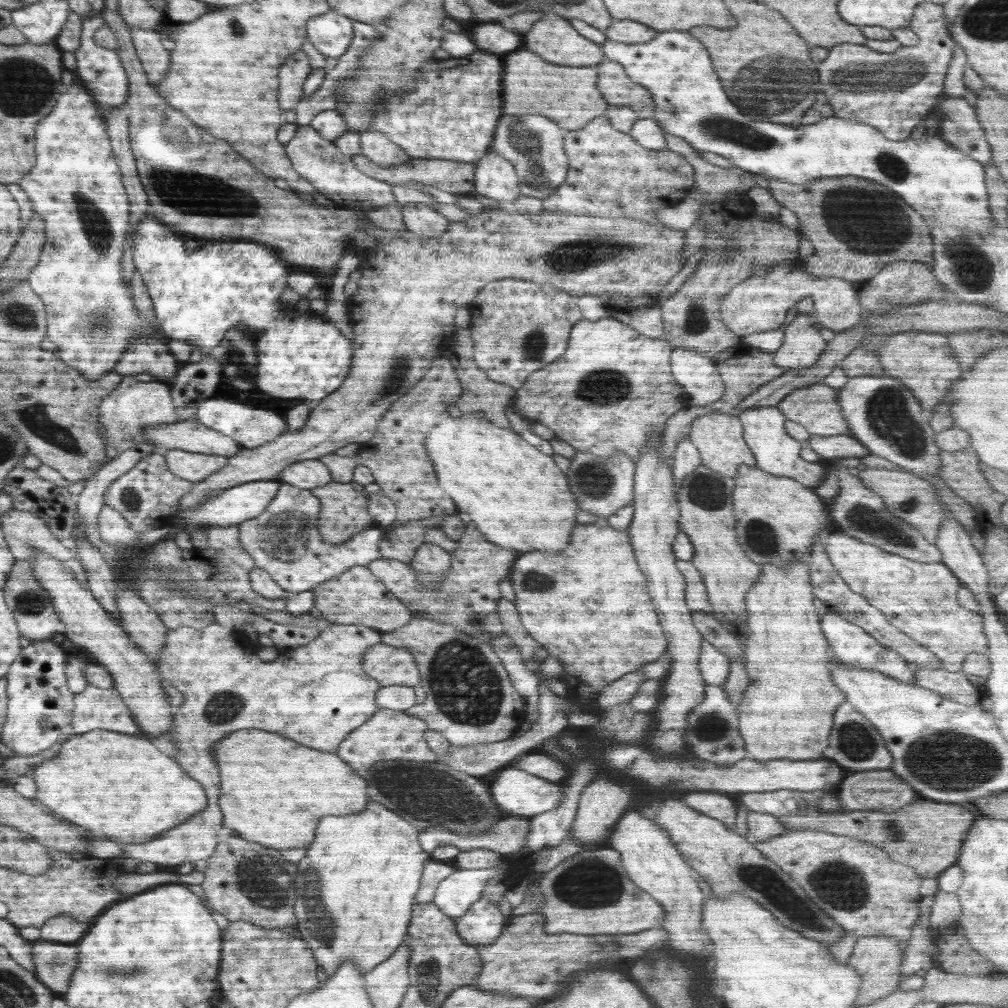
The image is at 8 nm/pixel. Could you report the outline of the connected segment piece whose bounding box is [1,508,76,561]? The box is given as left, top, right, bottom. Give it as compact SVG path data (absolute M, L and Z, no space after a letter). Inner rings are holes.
M15 508L5 512L1 516L1 529L3 530L8 550L15 556L16 560L33 560L33 556L37 552L51 554L54 558L63 561L76 558L71 545L56 538L48 526L46 526L46 523L31 512L19 511Z

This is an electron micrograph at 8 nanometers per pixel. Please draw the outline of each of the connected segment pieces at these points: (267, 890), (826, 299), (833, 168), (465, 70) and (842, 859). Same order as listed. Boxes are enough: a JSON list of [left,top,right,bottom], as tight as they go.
[[201,834,297,930],[720,262,865,338],[601,30,994,235],[369,48,503,163],[750,830,924,952]]

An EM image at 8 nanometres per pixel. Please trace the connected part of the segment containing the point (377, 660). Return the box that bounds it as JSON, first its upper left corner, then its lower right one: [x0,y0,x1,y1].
[362,642,420,687]

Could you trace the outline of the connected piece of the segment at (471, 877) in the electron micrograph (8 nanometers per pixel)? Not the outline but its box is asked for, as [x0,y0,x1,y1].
[432,861,507,922]

